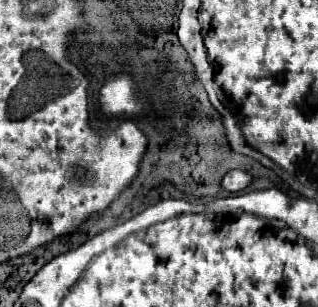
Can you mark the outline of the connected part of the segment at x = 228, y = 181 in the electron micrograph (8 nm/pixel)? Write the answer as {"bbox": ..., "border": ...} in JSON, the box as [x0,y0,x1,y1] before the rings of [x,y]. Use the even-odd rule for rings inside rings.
{"bbox":[221,170,251,192],"border":[[[231,170],[227,172],[223,178],[221,178],[221,188],[227,190],[227,192],[243,192],[247,188],[247,184],[251,182],[251,176],[243,170]]]}

